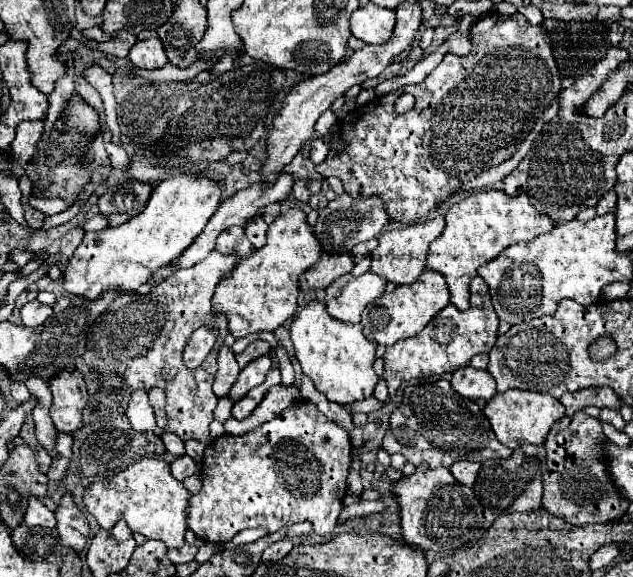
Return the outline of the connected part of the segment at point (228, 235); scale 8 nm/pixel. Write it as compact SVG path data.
M234 227L234 229L226 229L218 235L216 251L222 255L236 253L242 259L242 257L248 257L252 253L252 243L248 241L244 227Z

